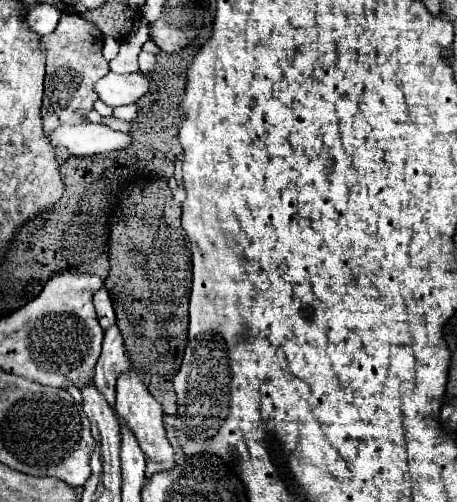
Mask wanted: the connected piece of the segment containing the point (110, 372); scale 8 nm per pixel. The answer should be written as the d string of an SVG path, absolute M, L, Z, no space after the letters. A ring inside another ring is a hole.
M117 325L109 327L105 331L103 351L101 351L101 357L99 357L97 367L95 367L93 383L103 393L103 397L107 399L107 403L111 407L115 405L117 373L123 373L127 367L129 367L129 357L127 357L125 347L123 347L123 337L121 337Z

